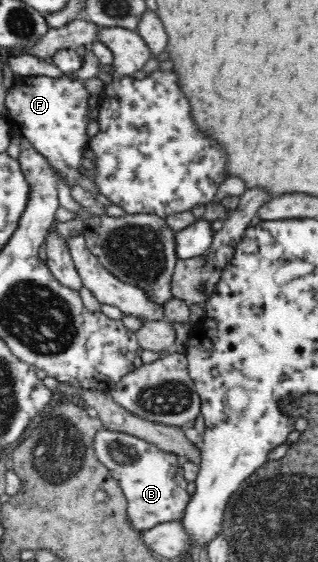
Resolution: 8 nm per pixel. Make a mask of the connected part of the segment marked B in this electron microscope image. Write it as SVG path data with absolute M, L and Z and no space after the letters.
M105 428L94 436L94 453L122 488L131 527L146 531L166 522L181 521L191 496L187 492L188 481L183 476L177 454L161 450L157 445L132 434Z

